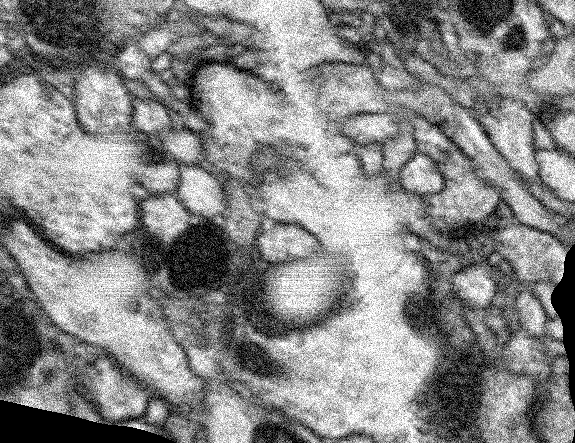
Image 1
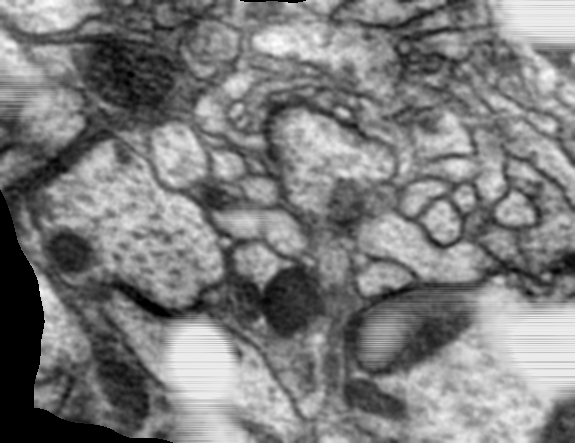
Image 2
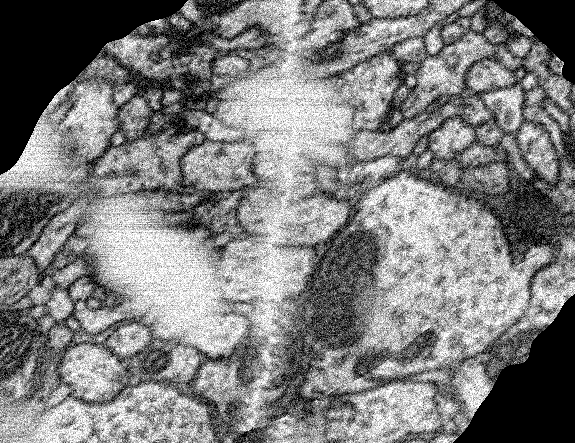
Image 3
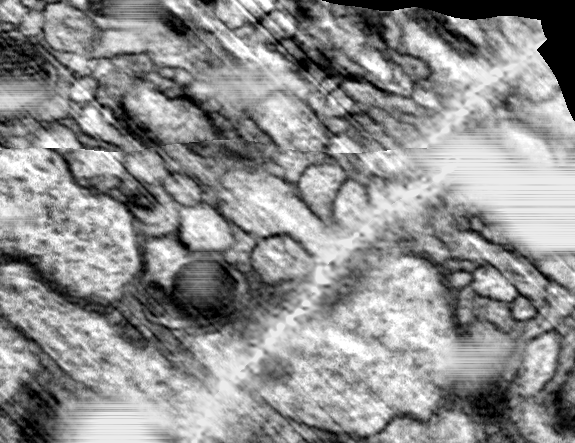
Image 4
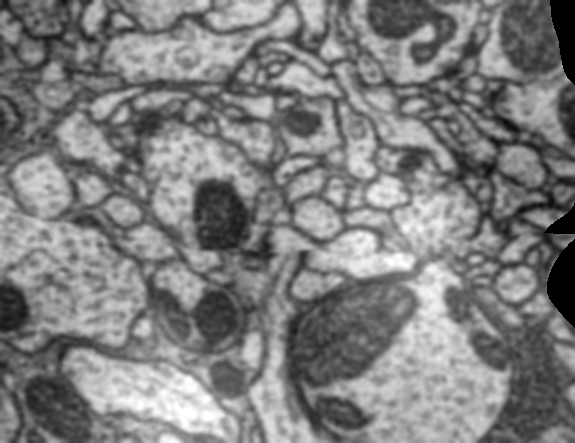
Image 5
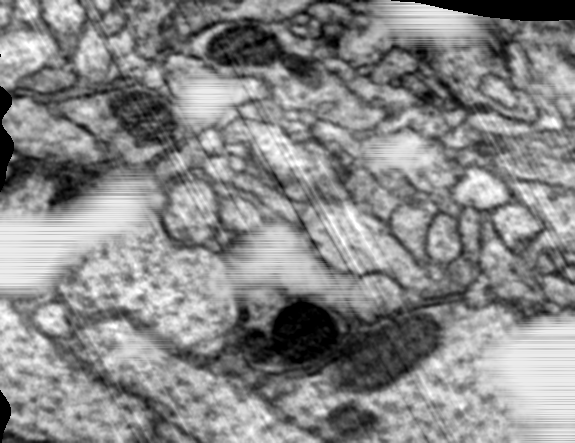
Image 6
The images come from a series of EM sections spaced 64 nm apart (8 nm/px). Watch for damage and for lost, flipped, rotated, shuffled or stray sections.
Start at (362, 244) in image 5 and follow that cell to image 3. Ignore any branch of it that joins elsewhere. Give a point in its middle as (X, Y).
(243, 272)

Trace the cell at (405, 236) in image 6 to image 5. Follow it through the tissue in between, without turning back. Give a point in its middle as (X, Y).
(309, 184)

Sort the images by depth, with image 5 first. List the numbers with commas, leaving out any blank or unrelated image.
5, 2, 1, 3, 4, 6

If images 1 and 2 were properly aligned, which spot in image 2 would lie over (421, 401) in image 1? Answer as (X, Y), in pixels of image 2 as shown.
(545, 433)

